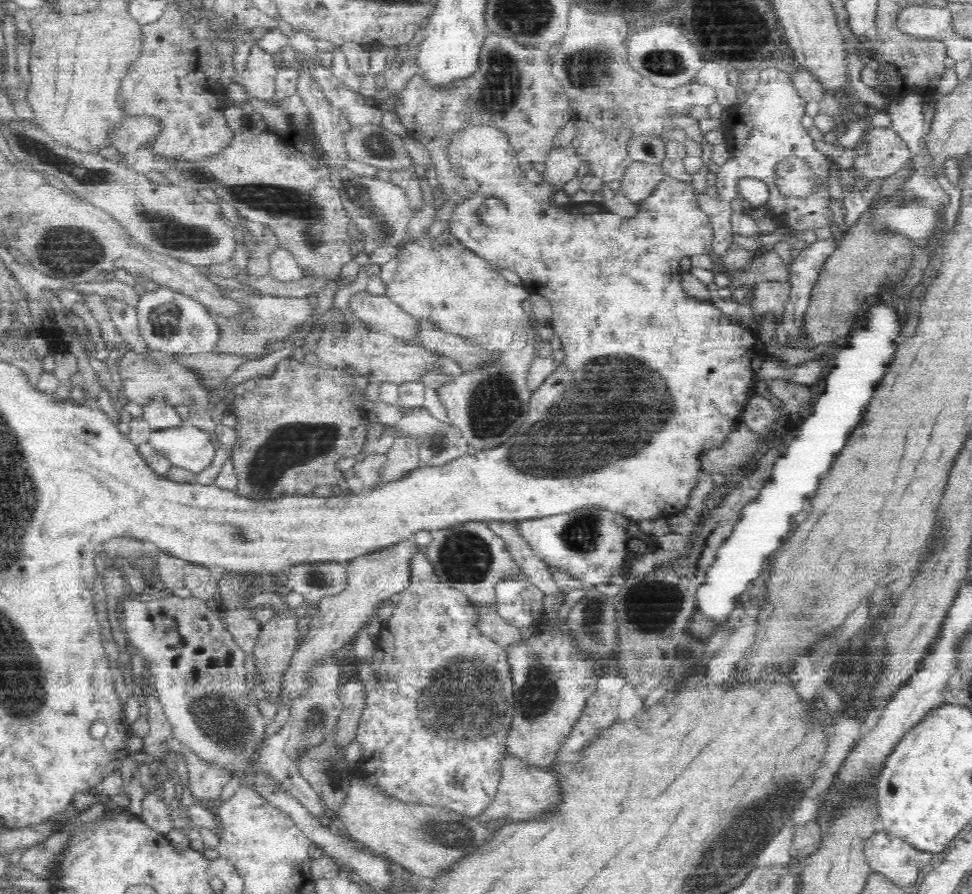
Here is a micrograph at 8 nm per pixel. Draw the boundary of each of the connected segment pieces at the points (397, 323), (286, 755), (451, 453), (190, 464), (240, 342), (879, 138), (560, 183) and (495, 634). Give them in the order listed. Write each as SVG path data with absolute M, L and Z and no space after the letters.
M365 290L356 293L348 307L356 317L367 322L374 330L419 344L421 328L418 319L406 313L386 295L373 296Z
M327 653L320 659L315 659L310 668L304 670L304 684L298 694L291 700L289 717L286 723L263 742L264 748L259 752L257 766L267 770L292 796L295 796L310 812L320 817L327 809L313 786L301 775L299 762L302 755L310 749L321 747L334 736L335 728L343 706L340 700L339 688L342 670L340 665L348 659L337 653Z
M425 408L405 410L397 429L421 438L420 466L438 466L471 453L469 444L460 432L436 419Z
M186 424L180 428L174 427L166 430L152 431L147 442L152 445L152 449L158 455L162 455L164 459L170 461L172 466L190 470L194 475L202 472L202 470L206 470L212 464L215 456L214 445L208 441L206 433L196 427L189 427Z
M214 284L214 286L220 291L222 297L230 299L230 301L236 303L239 307L239 310L234 315L224 316L204 306L208 316L210 316L210 319L216 325L216 335L218 335L218 338L216 338L212 350L208 350L208 352L212 351L214 354L238 354L238 356L244 356L244 358L246 356L266 356L272 344L284 342L288 336L292 336L292 332L298 330L302 323L311 316L310 305L306 303L306 299L266 294L260 295L259 293L248 294L248 292L242 292L242 290L228 288L228 286L219 286L217 284Z
M871 126L853 150L856 169L872 180L886 179L912 156L906 141L892 127Z
M569 145L566 147L554 148L544 161L546 169L542 173L546 184L554 192L577 178L577 171L581 166L580 161L574 155L574 149Z
M478 607L480 622L479 631L493 640L504 652L512 646L522 646L527 640L520 635L520 627L506 622L497 611L491 608Z

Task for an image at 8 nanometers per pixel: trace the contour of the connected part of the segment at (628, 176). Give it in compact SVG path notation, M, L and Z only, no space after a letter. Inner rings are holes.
M633 162L620 181L619 194L636 204L643 203L662 184L666 177L661 166L645 162Z

